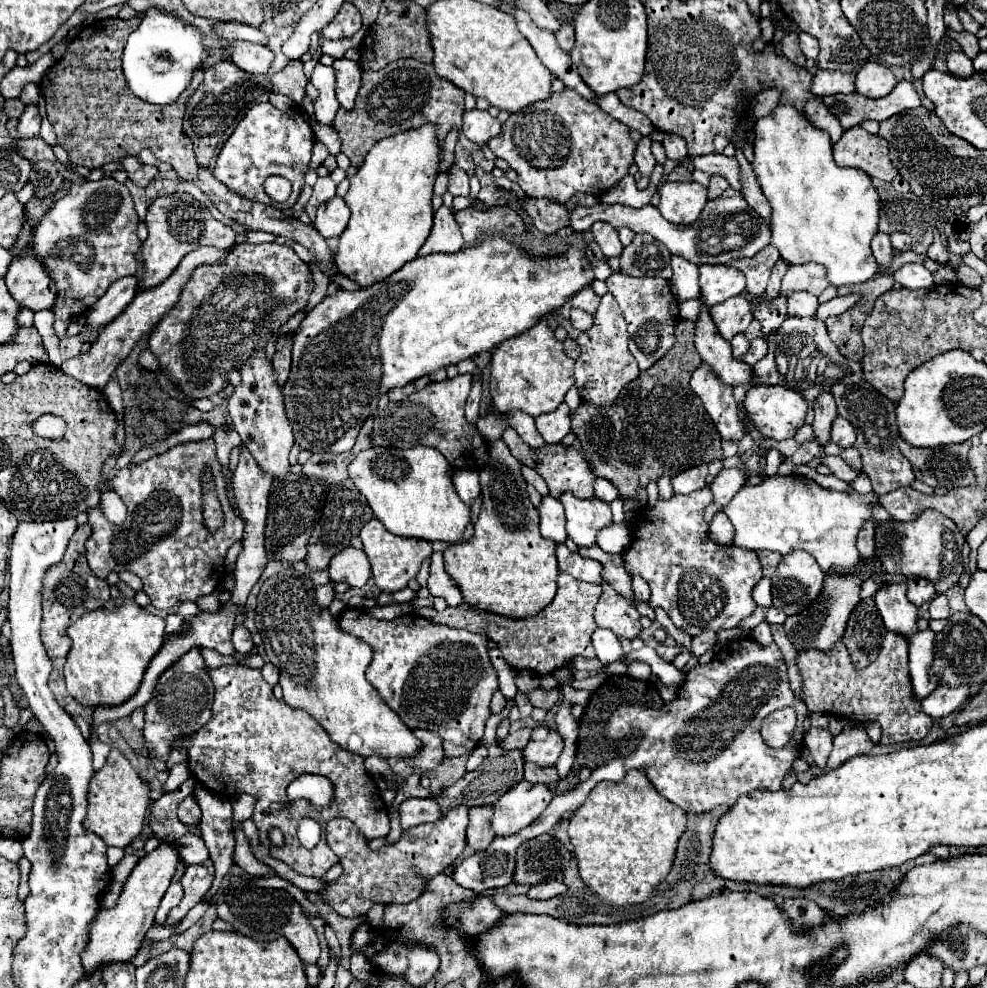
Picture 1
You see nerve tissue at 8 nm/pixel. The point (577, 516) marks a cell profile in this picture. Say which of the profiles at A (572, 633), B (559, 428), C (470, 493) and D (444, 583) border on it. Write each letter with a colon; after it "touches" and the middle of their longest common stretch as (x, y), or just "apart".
A: apart
B: apart
C: apart
D: apart

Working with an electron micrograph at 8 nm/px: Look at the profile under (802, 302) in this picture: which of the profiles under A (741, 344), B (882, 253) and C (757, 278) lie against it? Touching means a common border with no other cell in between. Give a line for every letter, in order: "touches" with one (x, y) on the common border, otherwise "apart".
A: apart
B: apart
C: apart

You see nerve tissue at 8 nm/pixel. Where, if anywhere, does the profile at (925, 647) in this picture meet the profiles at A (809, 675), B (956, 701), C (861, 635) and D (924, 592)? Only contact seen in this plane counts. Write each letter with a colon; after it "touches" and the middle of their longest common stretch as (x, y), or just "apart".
A: touches (909, 675)
B: touches (929, 694)
C: apart
D: apart

